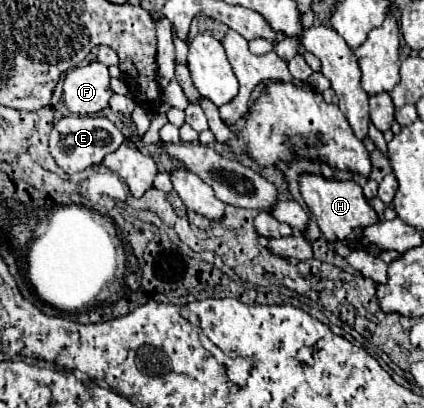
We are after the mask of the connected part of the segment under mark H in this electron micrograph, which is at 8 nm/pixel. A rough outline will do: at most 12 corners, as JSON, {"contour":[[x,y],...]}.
{"contour":[[301,176],[323,236],[357,238],[379,222],[355,182]]}

